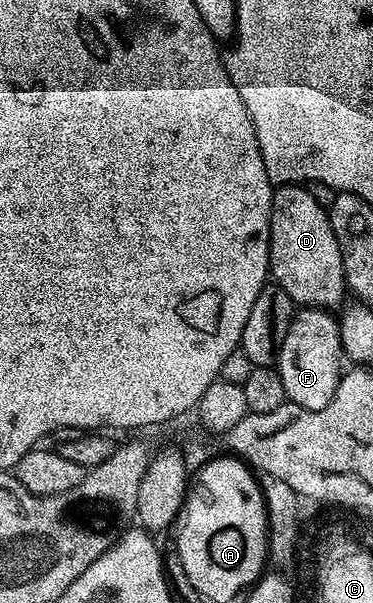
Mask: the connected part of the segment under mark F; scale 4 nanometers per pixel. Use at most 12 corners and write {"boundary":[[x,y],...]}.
{"boundary":[[296,313],[277,369],[287,401],[320,410],[345,373],[339,318]]}

